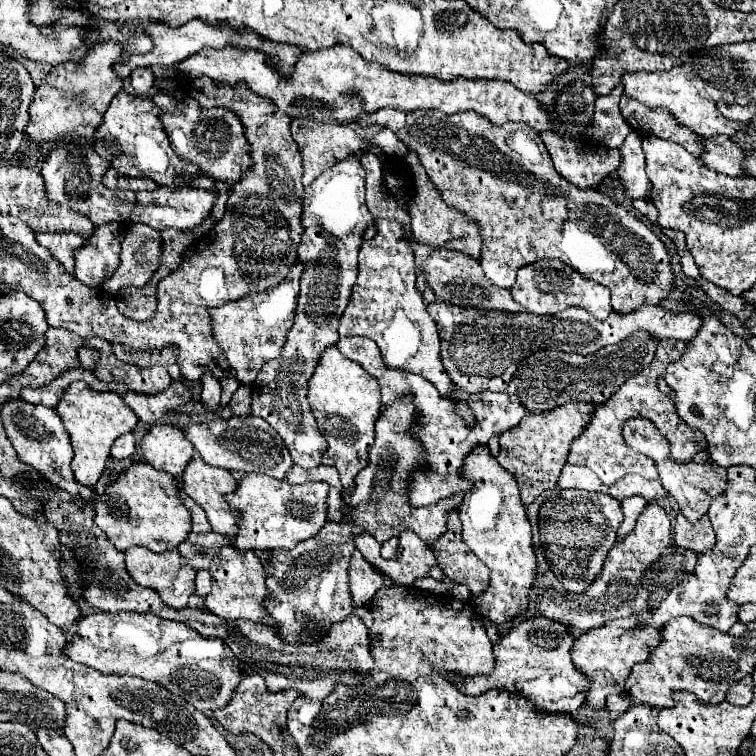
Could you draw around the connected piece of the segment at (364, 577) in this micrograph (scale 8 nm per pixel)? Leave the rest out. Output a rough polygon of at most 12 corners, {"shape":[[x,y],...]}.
{"shape":[[358,549],[348,585],[354,605],[366,605],[382,587],[382,575]]}

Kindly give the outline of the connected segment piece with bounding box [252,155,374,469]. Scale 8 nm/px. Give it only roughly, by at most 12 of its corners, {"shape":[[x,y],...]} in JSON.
{"shape":[[348,157],[306,187],[298,309],[252,413],[292,461],[320,465],[306,385],[358,275],[364,169]]}

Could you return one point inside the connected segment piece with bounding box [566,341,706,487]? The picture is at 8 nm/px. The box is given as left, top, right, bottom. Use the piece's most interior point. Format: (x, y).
(600, 447)

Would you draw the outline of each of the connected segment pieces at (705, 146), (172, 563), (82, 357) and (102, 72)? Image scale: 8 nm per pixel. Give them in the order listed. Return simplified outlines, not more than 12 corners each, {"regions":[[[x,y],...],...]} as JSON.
{"regions":[[[700,137],[698,159],[724,173],[744,175],[744,151],[730,137]],[[128,549],[132,579],[176,609],[188,605],[196,571],[176,549]],[[80,347],[78,361],[92,369],[100,353],[90,347]],[[148,37],[102,41],[52,69],[30,103],[28,145],[92,137],[124,87],[112,65]]]}

